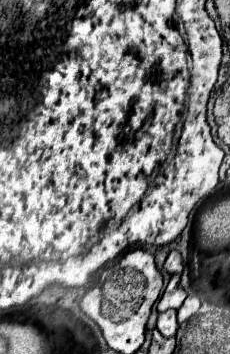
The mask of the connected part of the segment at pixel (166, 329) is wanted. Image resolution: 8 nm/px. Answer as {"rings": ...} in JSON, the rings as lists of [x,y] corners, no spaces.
{"rings":[[[168,309],[164,313],[158,315],[158,331],[162,333],[162,337],[174,337],[178,323],[176,323],[176,309]]]}

